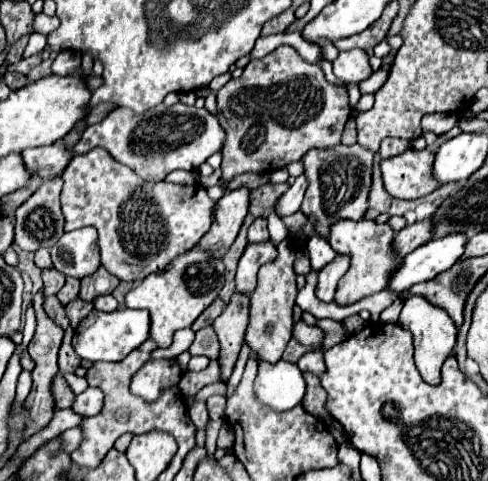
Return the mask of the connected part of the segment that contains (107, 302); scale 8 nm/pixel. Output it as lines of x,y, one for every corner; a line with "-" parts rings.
104,295
104,297
98,297
96,303
94,303
94,309
98,311
114,311
118,307
116,299
112,295

